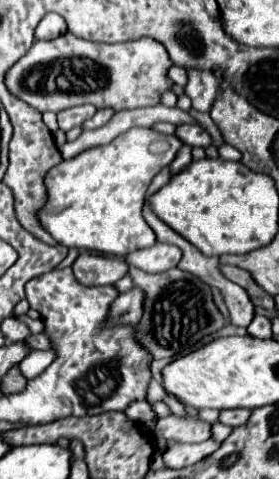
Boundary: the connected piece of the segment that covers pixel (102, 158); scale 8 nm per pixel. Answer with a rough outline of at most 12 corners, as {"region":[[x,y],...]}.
{"region":[[133,127],[61,161],[43,227],[117,257],[155,245],[141,215],[175,135]]}

